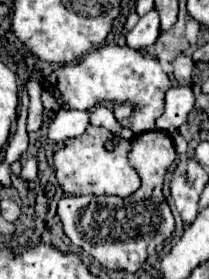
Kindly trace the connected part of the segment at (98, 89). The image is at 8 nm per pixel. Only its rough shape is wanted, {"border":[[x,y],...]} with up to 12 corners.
{"border":[[104,45],[42,83],[66,109],[130,103],[156,129],[172,87],[156,57]]}

